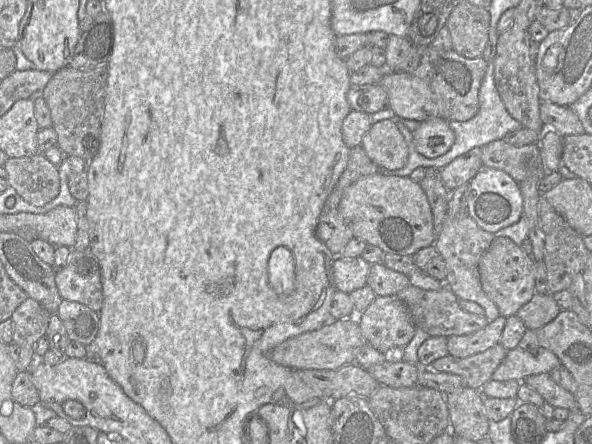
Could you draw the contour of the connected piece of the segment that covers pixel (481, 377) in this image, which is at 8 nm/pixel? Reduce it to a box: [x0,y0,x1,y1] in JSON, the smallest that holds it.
[431,343,507,390]

